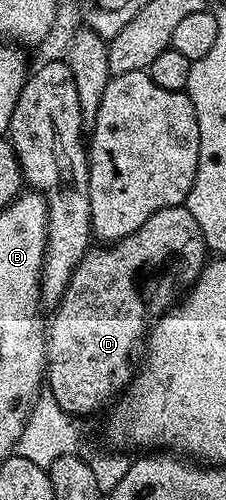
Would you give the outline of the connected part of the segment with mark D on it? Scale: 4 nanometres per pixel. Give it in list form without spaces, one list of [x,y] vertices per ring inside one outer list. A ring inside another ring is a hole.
[[[185,204],[164,207],[160,211],[156,211],[156,215],[152,215],[152,219],[146,220],[144,222],[144,227],[132,231],[132,235],[107,244],[105,247],[98,248],[102,249],[97,249],[97,247],[91,248],[86,256],[82,258],[80,264],[74,269],[74,274],[62,296],[62,300],[57,304],[56,309],[58,309],[58,311],[55,313],[54,319],[49,320],[48,336],[46,339],[47,367],[45,380],[48,382],[48,391],[56,399],[56,403],[63,411],[78,419],[82,419],[85,413],[94,413],[97,409],[102,408],[105,410],[107,406],[125,390],[126,386],[134,380],[134,374],[136,372],[134,352],[136,352],[137,349],[139,352],[144,338],[150,332],[151,325],[153,325],[162,314],[170,312],[170,310],[189,293],[193,285],[198,282],[198,277],[202,274],[202,268],[206,266],[208,260],[206,240],[200,231],[200,223],[196,223],[196,219],[192,219],[192,211],[188,211]]]

